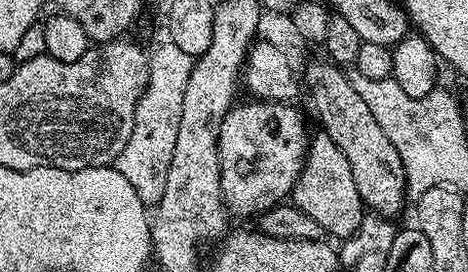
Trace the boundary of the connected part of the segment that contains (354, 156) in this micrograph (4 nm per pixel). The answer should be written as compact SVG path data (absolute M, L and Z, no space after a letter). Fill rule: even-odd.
M324 58L321 59L307 64L305 75L303 71L304 86L306 83L313 90L313 107L317 110L318 121L321 122L320 130L327 137L331 137L331 141L339 145L339 153L347 157L347 165L351 165L351 173L355 177L355 189L359 189L359 197L364 201L366 208L375 215L394 217L393 215L399 214L404 209L405 203L407 204L405 170L399 161L399 153L395 153L395 145L391 145L387 133L383 133L379 121L375 121L375 116L372 115L367 101L363 101L359 93L355 93L355 85L351 85L348 74L340 66Z

